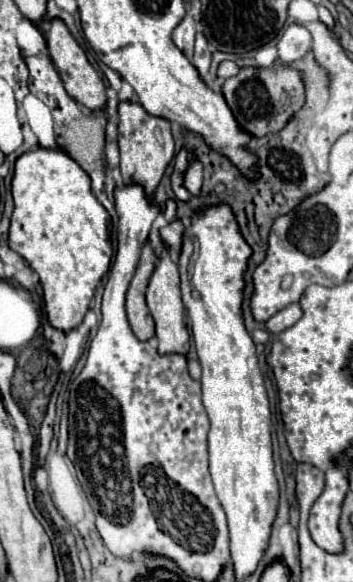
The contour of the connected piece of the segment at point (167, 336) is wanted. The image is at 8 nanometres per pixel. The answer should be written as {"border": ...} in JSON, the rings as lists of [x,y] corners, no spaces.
{"border":[[[166,250],[160,252],[156,270],[150,278],[150,284],[146,290],[146,304],[156,322],[156,340],[158,340],[160,354],[172,354],[172,352],[186,354],[190,334],[188,334],[188,322],[186,322],[186,308],[180,298],[180,274],[178,274],[178,266],[170,260],[170,254]]]}

